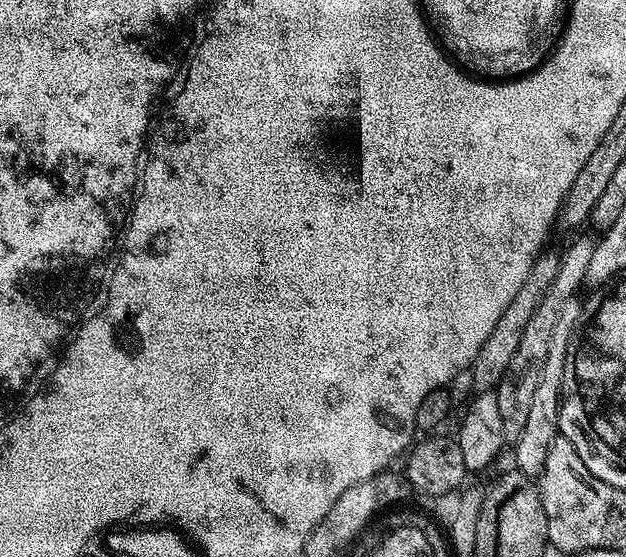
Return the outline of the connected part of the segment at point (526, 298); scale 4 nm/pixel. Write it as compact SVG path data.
M558 252L547 255L545 253L535 261L525 283L521 283L521 291L517 291L517 295L513 295L513 303L509 303L509 307L505 307L501 319L497 319L497 324L493 326L493 332L490 333L489 339L485 339L481 351L477 351L477 359L471 364L469 370L473 379L473 390L476 394L492 392L505 375L505 371L509 367L509 359L513 359L513 355L517 351L517 343L521 343L521 334L529 324L529 319L533 319L533 311L537 311L541 299L545 299L545 295L553 283L553 275L557 275L559 258Z

